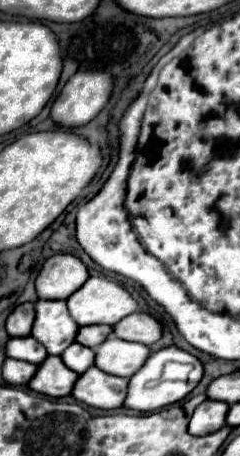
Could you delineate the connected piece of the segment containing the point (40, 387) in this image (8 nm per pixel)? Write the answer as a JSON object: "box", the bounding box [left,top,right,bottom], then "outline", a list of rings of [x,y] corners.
{"box":[29,356,79,398],"outline":[[[47,356],[29,382],[29,388],[51,398],[63,398],[73,392],[73,382],[77,382],[77,378],[79,374],[73,374],[59,356]]]}

